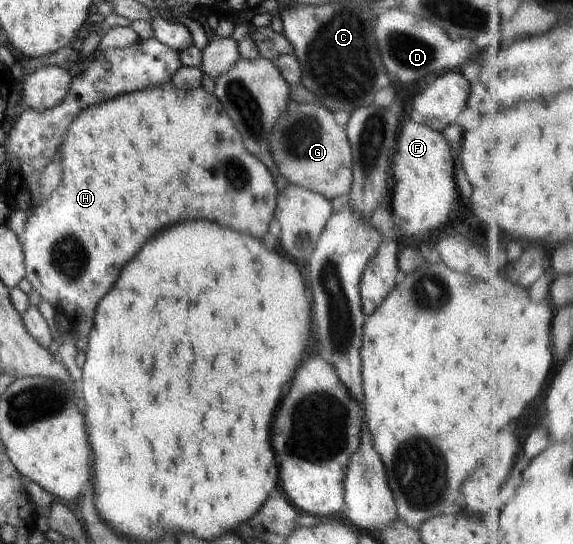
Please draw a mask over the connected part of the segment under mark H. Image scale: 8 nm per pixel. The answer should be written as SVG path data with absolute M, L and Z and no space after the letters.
M171 81L164 83L162 87L150 87L150 89L142 89L136 93L118 95L114 99L108 99L108 101L103 101L94 107L88 107L86 111L82 111L64 135L58 158L62 165L62 183L44 203L38 204L30 217L27 217L22 237L19 237L18 241L25 257L25 279L42 299L50 303L64 317L67 327L71 328L72 335L76 337L74 345L76 345L78 353L86 351L88 334L92 331L96 303L110 291L110 287L114 285L114 281L120 275L120 269L126 265L126 261L132 255L138 253L138 249L148 241L148 237L154 231L158 231L160 227L166 227L170 223L176 223L176 221L210 219L210 221L218 221L222 225L228 225L236 231L250 233L252 237L264 239L273 218L279 192L274 184L272 174L266 169L266 165L260 159L256 159L254 155L250 155L250 151L246 151L246 147L242 143L242 136L236 131L234 123L230 121L230 117L224 111L222 104L214 97L214 94L206 91L203 86L198 87L198 89L180 91L172 85Z

